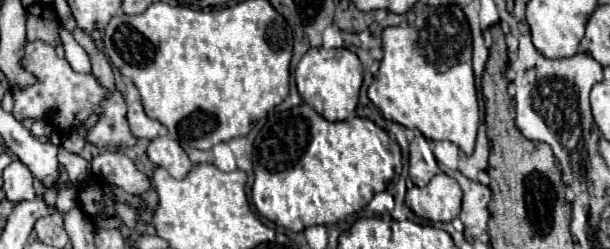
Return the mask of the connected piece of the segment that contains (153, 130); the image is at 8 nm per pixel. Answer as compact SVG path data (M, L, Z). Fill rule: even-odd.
M133 102L129 106L129 112L127 112L127 120L129 120L129 126L131 126L131 132L137 136L137 138L147 138L147 140L153 140L159 136L163 124L159 120L153 120L145 114L143 110L143 104L141 102Z

